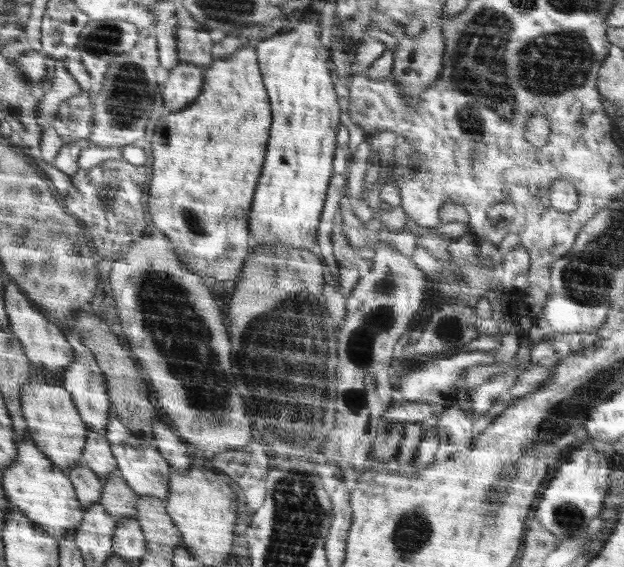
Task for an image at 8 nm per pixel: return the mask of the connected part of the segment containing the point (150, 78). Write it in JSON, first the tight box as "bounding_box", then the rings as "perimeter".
{"bounding_box":[86,35,162,147],"perimeter":[[[152,35],[144,39],[134,51],[116,57],[116,63],[112,63],[110,67],[108,81],[104,83],[102,93],[96,93],[98,103],[95,103],[94,131],[88,139],[90,143],[86,145],[124,147],[143,143],[146,139],[150,115],[154,111],[156,95],[162,87],[158,81],[160,66],[160,43],[158,43],[158,37],[152,37]]]}

